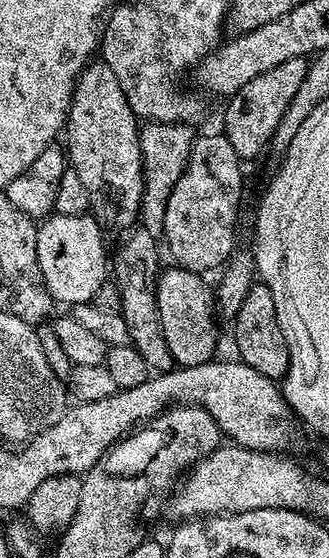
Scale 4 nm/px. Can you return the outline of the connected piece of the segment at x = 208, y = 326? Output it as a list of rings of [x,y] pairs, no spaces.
[[[177,264],[171,270],[163,269],[159,273],[154,295],[158,301],[160,325],[168,348],[179,367],[195,366],[211,361],[218,346],[218,322],[216,313],[216,294],[205,282],[201,273],[186,270]]]

